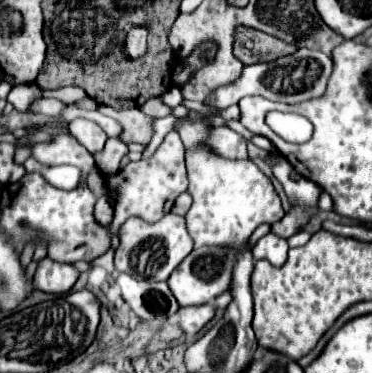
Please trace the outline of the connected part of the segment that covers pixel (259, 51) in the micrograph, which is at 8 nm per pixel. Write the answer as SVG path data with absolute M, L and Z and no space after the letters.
M237 27L235 29L235 43L233 43L233 55L243 63L263 63L263 61L275 61L277 57L291 55L297 47L273 37L265 35L251 27Z

